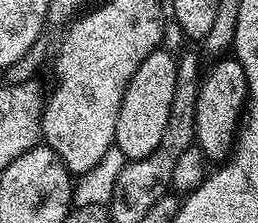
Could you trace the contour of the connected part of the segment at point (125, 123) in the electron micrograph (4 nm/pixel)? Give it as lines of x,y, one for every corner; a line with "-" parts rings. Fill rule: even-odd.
159,48
136,67
136,75
128,83
124,91
124,99
120,103
120,115
116,115
116,135
114,145
123,153
126,161
144,159
160,147
160,139
164,139
164,131
168,127
168,115
172,111
172,103
176,95
176,71
178,62
175,54

